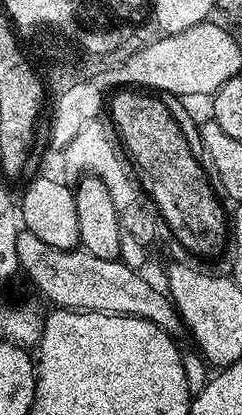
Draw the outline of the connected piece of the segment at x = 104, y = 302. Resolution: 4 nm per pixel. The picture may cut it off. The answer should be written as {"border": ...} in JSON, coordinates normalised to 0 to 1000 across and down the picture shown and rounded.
{"border":[[[87,554],[74,629],[91,663],[165,699],[174,718],[215,728],[219,742],[570,764],[653,783],[707,810],[748,795],[752,771],[707,718],[665,694],[661,704],[636,684],[607,682],[574,651],[529,643],[496,624],[388,619],[388,610],[343,600],[244,605],[140,571],[140,561]]]}

